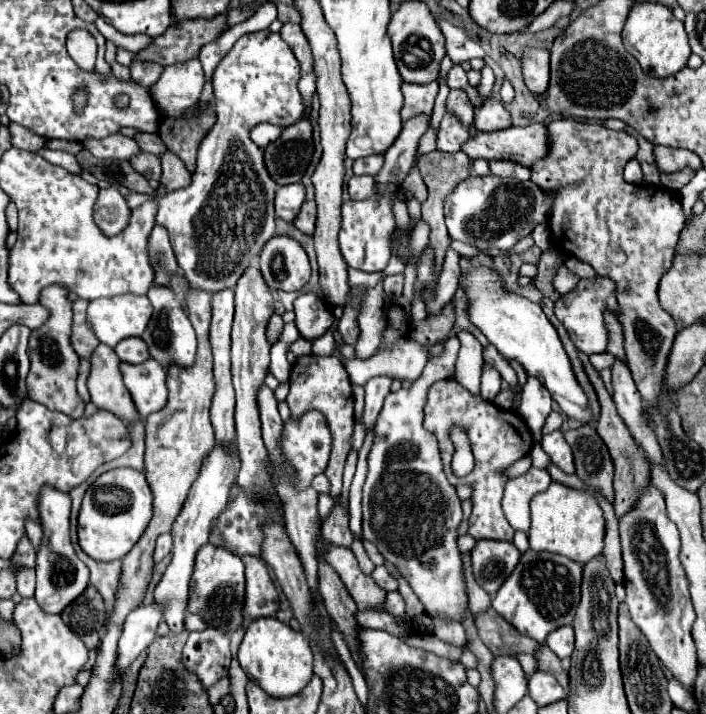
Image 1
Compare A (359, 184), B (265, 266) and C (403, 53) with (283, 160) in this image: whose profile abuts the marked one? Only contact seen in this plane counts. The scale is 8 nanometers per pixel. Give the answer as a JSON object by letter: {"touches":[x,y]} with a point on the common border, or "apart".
{"A":"apart","B":"apart","C":"apart"}

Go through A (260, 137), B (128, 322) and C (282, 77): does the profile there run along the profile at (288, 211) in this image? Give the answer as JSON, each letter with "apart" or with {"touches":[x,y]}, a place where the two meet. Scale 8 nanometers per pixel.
{"A":"apart","B":"apart","C":{"touches":[273,202]}}

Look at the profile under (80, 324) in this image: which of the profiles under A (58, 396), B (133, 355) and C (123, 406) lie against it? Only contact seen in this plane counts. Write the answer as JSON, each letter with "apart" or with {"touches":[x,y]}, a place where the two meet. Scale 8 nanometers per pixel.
{"A":{"touches":[71,330]},"B":"apart","C":{"touches":[93,351]}}

